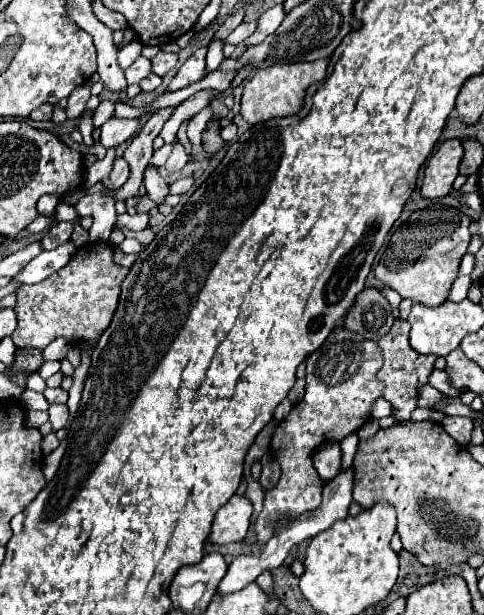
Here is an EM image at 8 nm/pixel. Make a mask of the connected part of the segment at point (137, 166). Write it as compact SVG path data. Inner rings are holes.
M175 105L159 109L157 113L153 113L149 117L149 121L143 125L143 129L133 137L131 145L125 149L123 157L127 159L127 163L131 167L131 175L129 175L127 183L121 189L113 191L115 201L127 201L129 197L137 195L139 185L143 181L145 167L147 167L147 163L149 163L149 159L153 155L153 141L159 135L159 131L163 129L163 125L167 123L169 115L173 115L173 109L175 109Z

